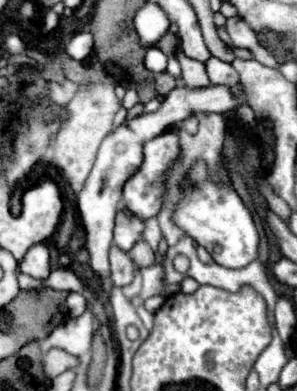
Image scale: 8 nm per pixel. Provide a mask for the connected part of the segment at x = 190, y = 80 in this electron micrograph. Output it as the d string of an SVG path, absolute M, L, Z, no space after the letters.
M178 50L178 62L182 66L182 80L188 88L206 88L210 86L210 80L208 80L208 74L206 74L206 66L198 60L192 60L192 58L186 58L182 50Z

